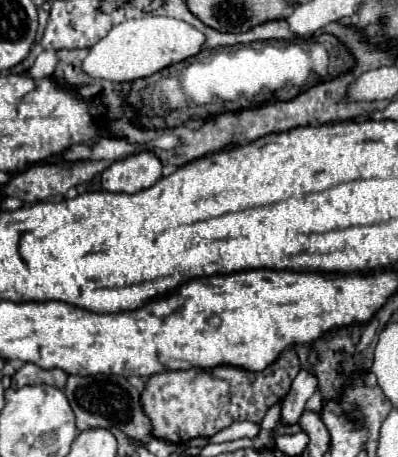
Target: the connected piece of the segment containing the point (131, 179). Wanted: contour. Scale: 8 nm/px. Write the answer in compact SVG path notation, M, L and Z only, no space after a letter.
M137 152L129 158L113 162L101 176L101 184L107 192L139 192L153 186L161 178L161 160L149 152Z

